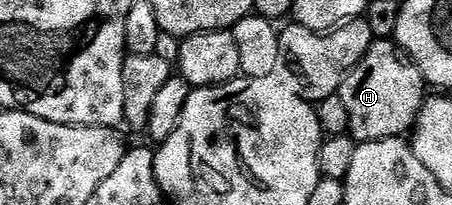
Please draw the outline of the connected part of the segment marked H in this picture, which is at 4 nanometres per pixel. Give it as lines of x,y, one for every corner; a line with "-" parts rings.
372,42
367,56
347,72
339,87
337,99
343,102
343,111
347,114
346,130
356,144
406,136
414,128
415,119
424,105
425,80
422,73
406,58
398,59
395,51
394,42

